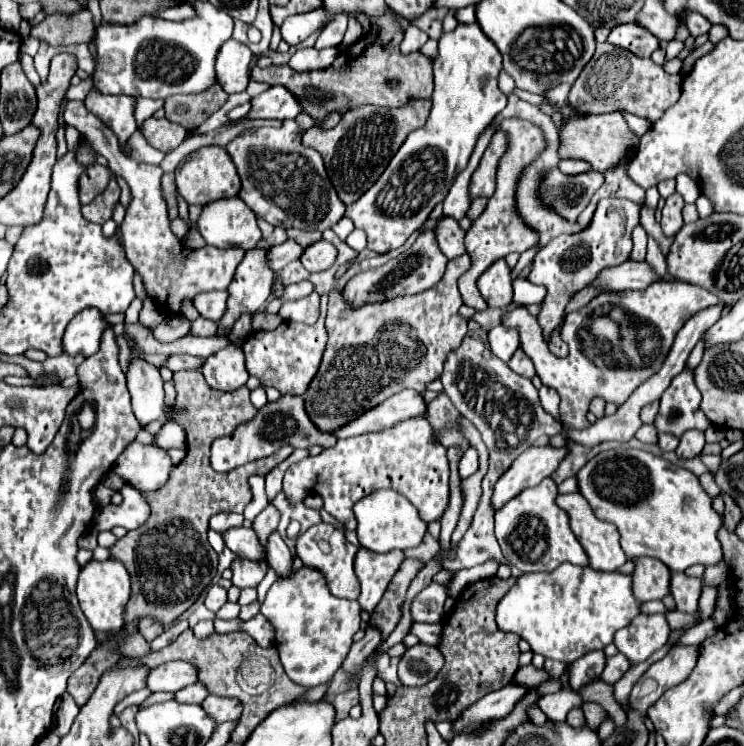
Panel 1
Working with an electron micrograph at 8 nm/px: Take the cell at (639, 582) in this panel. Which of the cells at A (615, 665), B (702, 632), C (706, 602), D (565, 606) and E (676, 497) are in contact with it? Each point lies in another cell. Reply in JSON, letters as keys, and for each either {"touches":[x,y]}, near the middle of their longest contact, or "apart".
{"A":"apart","B":"apart","C":"apart","D":{"touches":[632,590]},"E":{"touches":[655,558]}}

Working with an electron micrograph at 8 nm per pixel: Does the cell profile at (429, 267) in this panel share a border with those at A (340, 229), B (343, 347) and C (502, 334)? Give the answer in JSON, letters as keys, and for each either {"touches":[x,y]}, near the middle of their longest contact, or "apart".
{"A":"apart","B":{"touches":[392,298]},"C":"apart"}

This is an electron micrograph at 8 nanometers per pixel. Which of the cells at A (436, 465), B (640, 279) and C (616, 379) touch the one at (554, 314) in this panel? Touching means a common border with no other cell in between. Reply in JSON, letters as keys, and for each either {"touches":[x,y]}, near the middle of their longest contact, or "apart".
{"A":"apart","B":{"touches":[606,266]},"C":{"touches":[541,328]}}

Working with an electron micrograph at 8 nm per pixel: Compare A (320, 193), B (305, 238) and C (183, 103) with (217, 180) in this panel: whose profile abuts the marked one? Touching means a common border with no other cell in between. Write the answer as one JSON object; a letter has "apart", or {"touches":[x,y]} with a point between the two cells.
{"A":{"touches":[236,170]},"B":"apart","C":"apart"}

